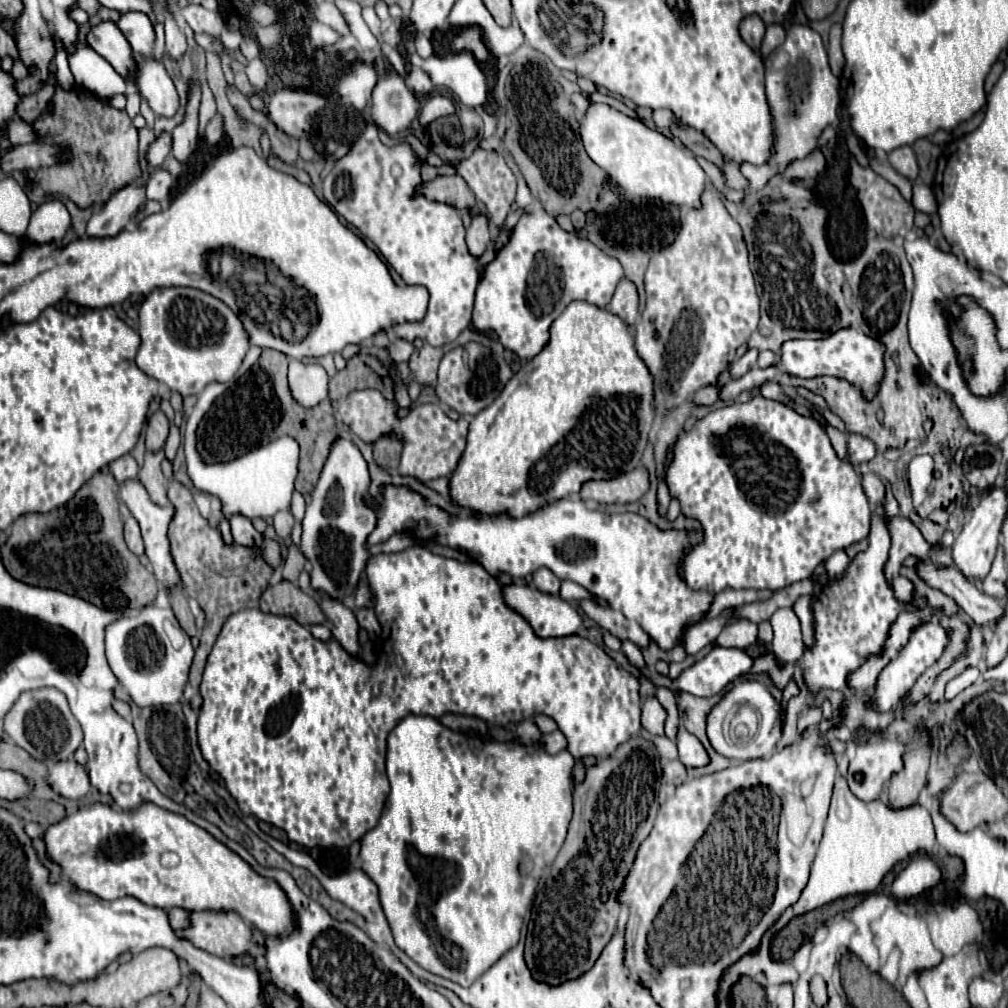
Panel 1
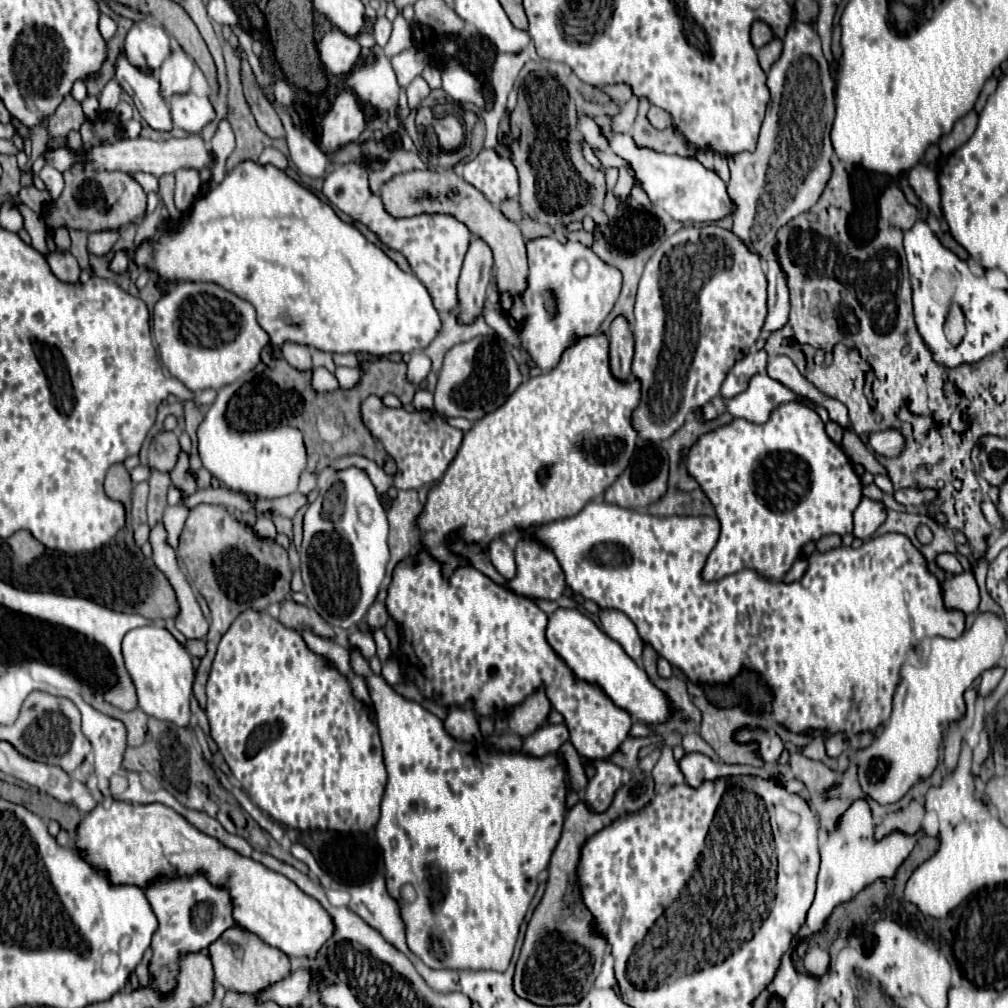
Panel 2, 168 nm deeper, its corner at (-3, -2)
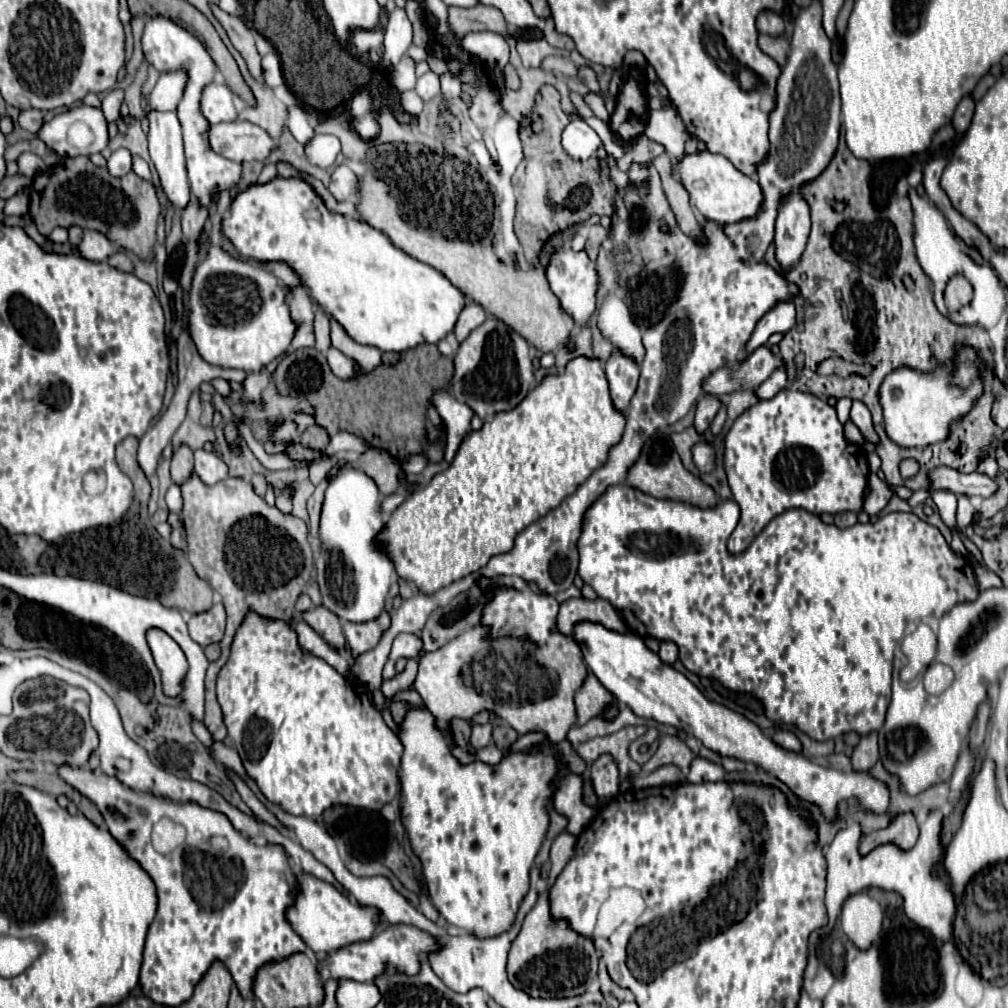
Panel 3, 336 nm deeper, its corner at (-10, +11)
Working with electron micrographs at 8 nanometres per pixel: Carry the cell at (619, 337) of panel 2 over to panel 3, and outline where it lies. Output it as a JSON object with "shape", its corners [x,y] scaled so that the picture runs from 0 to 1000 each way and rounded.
{"shape":[[[608,349],[606,355],[600,359],[600,371],[602,371],[610,407],[620,409],[630,391],[630,383],[634,377],[634,363],[626,355],[620,355],[614,349]]]}

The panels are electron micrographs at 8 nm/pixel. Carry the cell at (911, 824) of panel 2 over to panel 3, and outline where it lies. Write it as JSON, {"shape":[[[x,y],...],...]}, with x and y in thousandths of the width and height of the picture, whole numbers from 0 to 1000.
{"shape":[[[894,808],[880,821],[864,825],[860,831],[856,831],[852,837],[852,847],[858,849],[874,837],[888,837],[892,843],[904,843],[910,835],[910,829],[912,821],[906,808]]]}

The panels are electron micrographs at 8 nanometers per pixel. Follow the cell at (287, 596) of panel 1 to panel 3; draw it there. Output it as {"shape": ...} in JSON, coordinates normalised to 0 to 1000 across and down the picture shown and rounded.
{"shape":[[[322,601],[311,603],[307,607],[301,609],[301,615],[334,647],[342,647],[342,631],[340,631],[340,623],[336,613],[324,605]]]}

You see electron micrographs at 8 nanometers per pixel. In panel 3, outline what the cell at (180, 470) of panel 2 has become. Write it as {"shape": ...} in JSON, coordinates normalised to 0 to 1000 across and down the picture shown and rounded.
{"shape":[[[191,470],[180,482],[180,488],[182,488],[182,496],[184,496],[182,506],[180,506],[180,516],[186,526],[188,558],[211,585],[219,587],[221,599],[225,605],[225,625],[223,625],[223,633],[217,639],[219,653],[215,657],[207,659],[205,673],[203,673],[203,714],[215,714],[215,712],[221,714],[219,700],[213,692],[213,675],[215,675],[217,665],[223,661],[223,657],[227,653],[231,631],[247,607],[253,607],[261,613],[289,617],[293,597],[299,591],[299,587],[303,585],[303,581],[307,579],[309,565],[311,565],[311,548],[309,548],[309,540],[305,536],[307,526],[299,514],[295,514],[291,510],[281,510],[279,506],[275,506],[275,502],[267,502],[263,498],[263,494],[253,490],[249,480],[243,478],[241,474],[225,474],[225,476],[215,478],[213,482],[203,482],[195,474],[195,470]]]}

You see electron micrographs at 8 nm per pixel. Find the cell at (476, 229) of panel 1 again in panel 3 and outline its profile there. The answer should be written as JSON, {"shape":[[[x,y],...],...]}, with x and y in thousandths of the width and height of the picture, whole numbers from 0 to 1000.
{"shape":[[[465,298],[463,304],[459,306],[459,310],[455,312],[455,317],[453,317],[453,323],[451,323],[453,339],[459,339],[465,333],[465,329],[469,325],[473,325],[479,317],[481,317],[481,308],[475,302]]]}

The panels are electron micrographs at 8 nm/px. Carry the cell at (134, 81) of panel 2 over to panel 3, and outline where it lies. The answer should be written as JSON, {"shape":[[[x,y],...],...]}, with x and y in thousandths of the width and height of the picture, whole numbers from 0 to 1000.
{"shape":[[[148,111],[148,153],[150,161],[158,173],[162,192],[168,198],[170,206],[174,210],[182,210],[189,198],[189,188],[186,181],[186,169],[184,169],[184,155],[182,155],[182,139],[180,139],[180,123],[176,119],[174,111]]]}

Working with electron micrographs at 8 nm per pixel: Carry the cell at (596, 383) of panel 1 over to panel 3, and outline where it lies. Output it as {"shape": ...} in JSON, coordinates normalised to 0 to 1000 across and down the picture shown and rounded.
{"shape":[[[572,353],[563,361],[559,371],[543,373],[513,405],[491,411],[477,427],[465,429],[447,462],[436,468],[422,484],[406,490],[388,510],[380,526],[372,532],[374,544],[388,554],[396,573],[410,577],[418,589],[428,591],[447,577],[479,563],[487,552],[507,546],[511,532],[519,524],[553,504],[588,466],[600,460],[602,448],[616,437],[618,425],[620,413],[608,405],[596,359]]]}

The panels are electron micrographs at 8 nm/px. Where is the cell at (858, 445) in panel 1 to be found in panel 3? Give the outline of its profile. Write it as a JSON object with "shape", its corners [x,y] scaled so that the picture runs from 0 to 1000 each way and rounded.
{"shape":[[[947,343],[945,359],[930,361],[922,369],[892,363],[872,383],[872,399],[876,405],[876,423],[880,433],[896,444],[918,444],[941,435],[943,419],[955,415],[975,391],[977,357],[965,343]]]}

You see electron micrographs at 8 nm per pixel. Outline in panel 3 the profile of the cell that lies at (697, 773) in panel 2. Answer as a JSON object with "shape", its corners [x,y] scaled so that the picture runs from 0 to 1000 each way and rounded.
{"shape":[[[689,752],[686,758],[686,764],[682,768],[684,778],[693,778],[693,776],[715,776],[719,770],[717,762],[699,754],[699,752]]]}

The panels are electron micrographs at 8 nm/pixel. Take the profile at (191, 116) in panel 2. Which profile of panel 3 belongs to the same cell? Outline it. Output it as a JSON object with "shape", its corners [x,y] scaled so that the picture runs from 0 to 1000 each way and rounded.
{"shape":[[[207,83],[201,89],[199,97],[199,111],[209,123],[217,121],[233,121],[235,119],[235,107],[231,103],[231,93],[223,83]]]}

